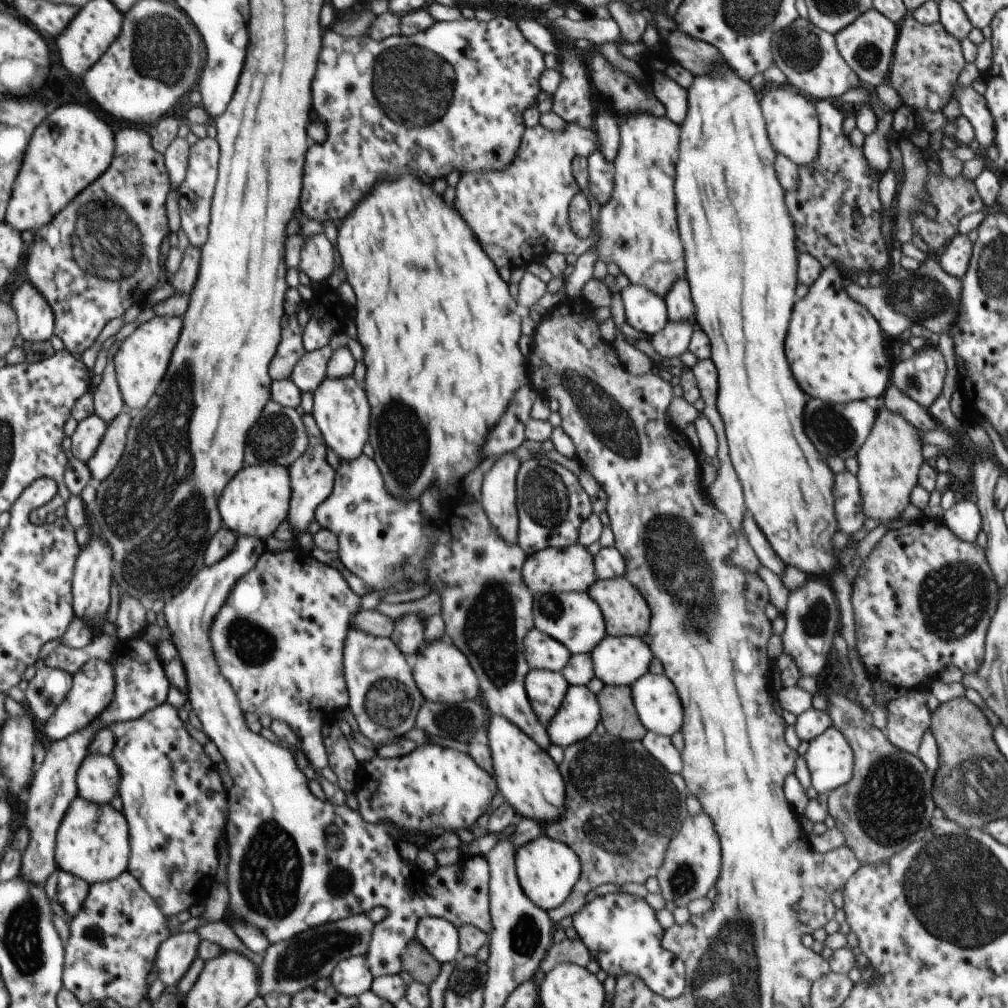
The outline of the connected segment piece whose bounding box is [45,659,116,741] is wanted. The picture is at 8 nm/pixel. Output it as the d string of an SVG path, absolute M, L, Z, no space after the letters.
M90 659L73 674L73 687L65 701L45 723L45 732L51 741L62 741L72 733L81 731L111 705L115 697L115 670L109 661Z

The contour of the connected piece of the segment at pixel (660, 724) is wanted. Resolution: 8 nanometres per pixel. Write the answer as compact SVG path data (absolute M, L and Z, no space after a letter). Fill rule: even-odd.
M648 672L630 688L635 709L648 731L671 737L681 730L682 703L674 683L664 673Z

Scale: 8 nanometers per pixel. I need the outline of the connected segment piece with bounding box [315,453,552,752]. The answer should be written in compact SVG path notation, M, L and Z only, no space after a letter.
M362 453L359 457L352 460L340 460L339 466L335 470L335 481L332 492L330 493L330 496L315 510L315 520L318 521L318 524L322 529L328 529L336 535L339 542L339 549L337 552L340 562L342 562L342 564L352 572L352 574L361 578L361 580L364 581L366 585L370 586L372 590L378 590L378 592L380 592L392 588L392 586L395 586L397 582L404 580L404 578L412 578L415 582L413 587L420 584L420 582L424 582L424 580L430 582L432 585L430 592L436 590L440 592L440 596L442 597L441 615L445 622L445 636L450 642L456 645L456 648L458 648L462 654L464 654L468 659L470 666L474 669L479 680L479 689L481 690L480 697L484 700L484 705L487 705L488 710L490 710L492 714L506 717L510 722L512 722L512 724L515 724L520 730L523 730L530 738L532 738L534 742L537 742L537 745L540 746L541 749L544 749L547 752L547 749L552 742L549 739L547 728L543 724L540 724L538 717L535 715L535 712L531 707L525 687L525 678L531 668L529 667L528 662L526 662L523 653L523 640L525 639L527 632L535 627L532 612L534 597L531 590L526 586L521 571L524 561L527 558L527 554L517 544L509 545L507 542L504 542L504 539L501 539L496 534L495 528L490 524L483 506L480 503L475 502L474 506L470 506L468 516L464 516L462 522L456 522L456 520L450 522L448 530L442 530L442 528L440 528L440 519L428 526L424 526L424 520L422 520L422 514L420 513L420 502L404 501L404 504L402 504L402 501L392 497L386 490L385 482L383 481L383 476L378 465L373 461L373 459L370 459Z

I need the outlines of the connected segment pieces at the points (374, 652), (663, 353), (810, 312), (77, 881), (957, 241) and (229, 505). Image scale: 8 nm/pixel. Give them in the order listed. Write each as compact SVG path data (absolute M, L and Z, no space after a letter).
M349 626L343 646L343 667L349 694L348 707L356 719L358 730L377 745L396 743L409 730L415 727L415 720L425 698L413 679L412 663L407 662L405 654L392 642L391 638L375 637Z
M668 321L666 326L650 338L653 350L662 359L676 360L689 350L692 334L696 327L688 321Z
M831 264L822 269L820 276L809 286L809 292L796 302L792 322L786 338L786 358L800 388L820 400L830 400L841 405L865 398L882 398L891 383L893 361L884 343L880 323L866 310L865 306L850 298L842 285L842 274L838 266Z
M57 870L57 898L56 902L61 904L71 920L83 909L86 904L91 885L84 879L66 871Z
M960 233L935 255L949 275L961 279L966 274L972 251L973 243L968 239L968 235Z
M272 463L246 466L236 474L232 486L224 490L224 498L219 502L223 526L228 527L238 537L254 537L265 541L287 519L291 499L291 480L286 467Z

